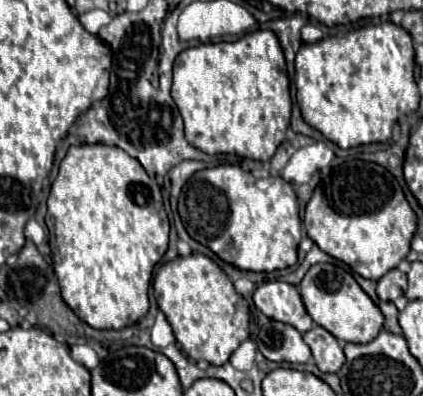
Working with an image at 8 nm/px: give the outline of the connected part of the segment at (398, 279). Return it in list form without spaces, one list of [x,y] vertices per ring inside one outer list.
[[[393,268],[377,282],[377,296],[383,302],[393,302],[405,292],[405,288],[407,288],[407,276],[397,268]]]

